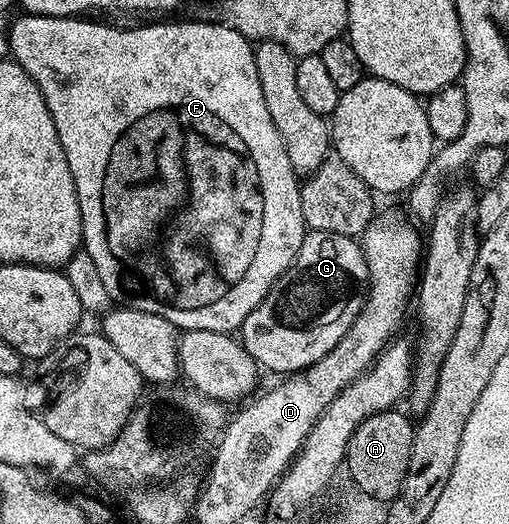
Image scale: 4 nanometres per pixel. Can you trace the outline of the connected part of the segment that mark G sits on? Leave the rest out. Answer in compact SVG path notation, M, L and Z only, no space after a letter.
M307 230L291 267L275 281L261 304L257 304L257 308L245 316L241 327L243 347L264 371L272 370L278 376L306 371L308 366L326 356L339 343L341 336L345 336L345 332L349 332L353 320L363 310L367 283L367 261L362 245L356 239L337 236L333 232Z

